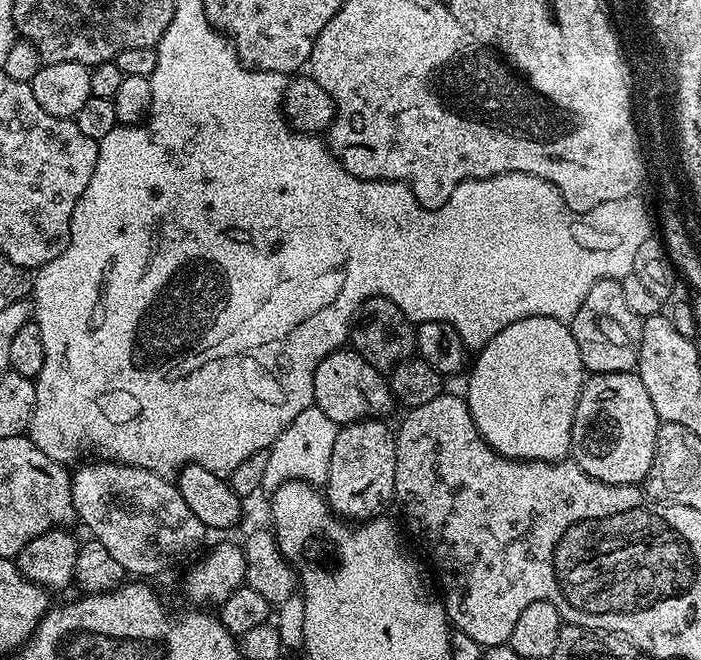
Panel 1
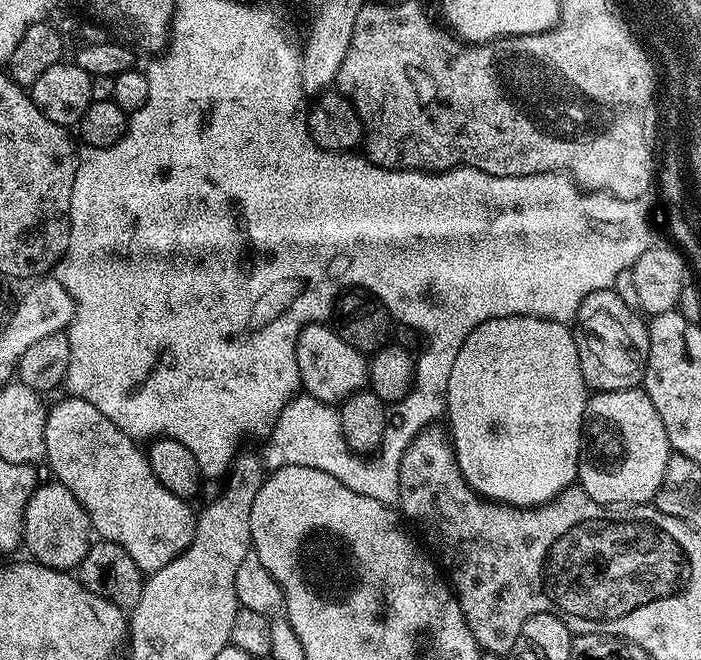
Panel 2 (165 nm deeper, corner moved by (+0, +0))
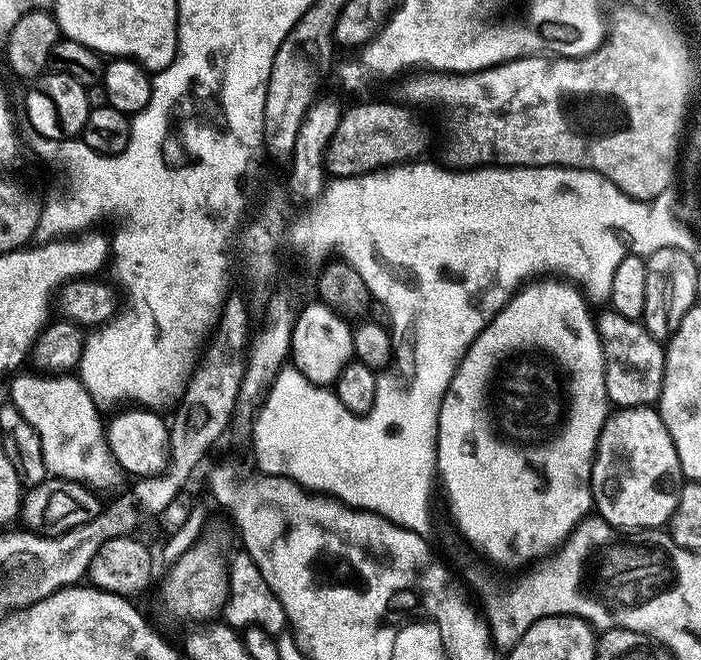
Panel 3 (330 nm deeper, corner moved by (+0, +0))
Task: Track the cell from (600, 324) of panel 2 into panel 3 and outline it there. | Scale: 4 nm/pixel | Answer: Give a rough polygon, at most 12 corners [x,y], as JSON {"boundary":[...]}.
{"boundary":[[605,310],[609,405],[659,401],[664,348],[641,323]]}

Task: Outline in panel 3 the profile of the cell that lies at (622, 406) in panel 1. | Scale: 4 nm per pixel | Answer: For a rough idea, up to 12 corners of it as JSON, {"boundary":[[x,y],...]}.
{"boundary":[[655,407],[616,410],[592,459],[609,529],[661,528],[680,463]]}

